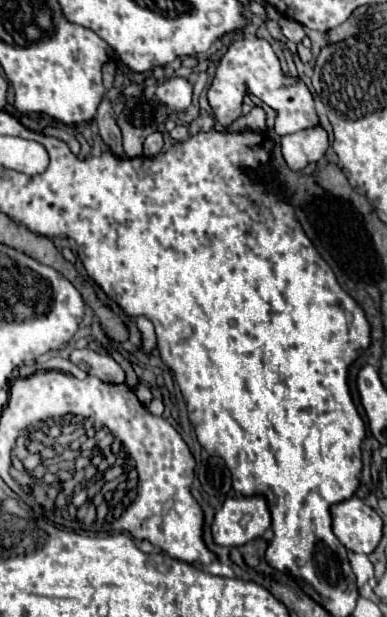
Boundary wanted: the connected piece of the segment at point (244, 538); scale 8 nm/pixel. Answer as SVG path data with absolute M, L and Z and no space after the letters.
M262 496L228 498L214 514L212 538L220 546L242 546L270 528L270 512Z

